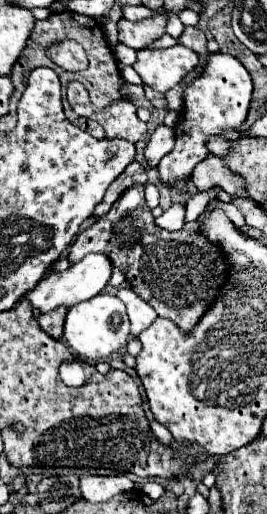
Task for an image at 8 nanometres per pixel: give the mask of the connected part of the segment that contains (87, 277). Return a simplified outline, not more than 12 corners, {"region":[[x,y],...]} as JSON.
{"region":[[86,254],[26,298],[42,314],[106,288],[112,260]]}

